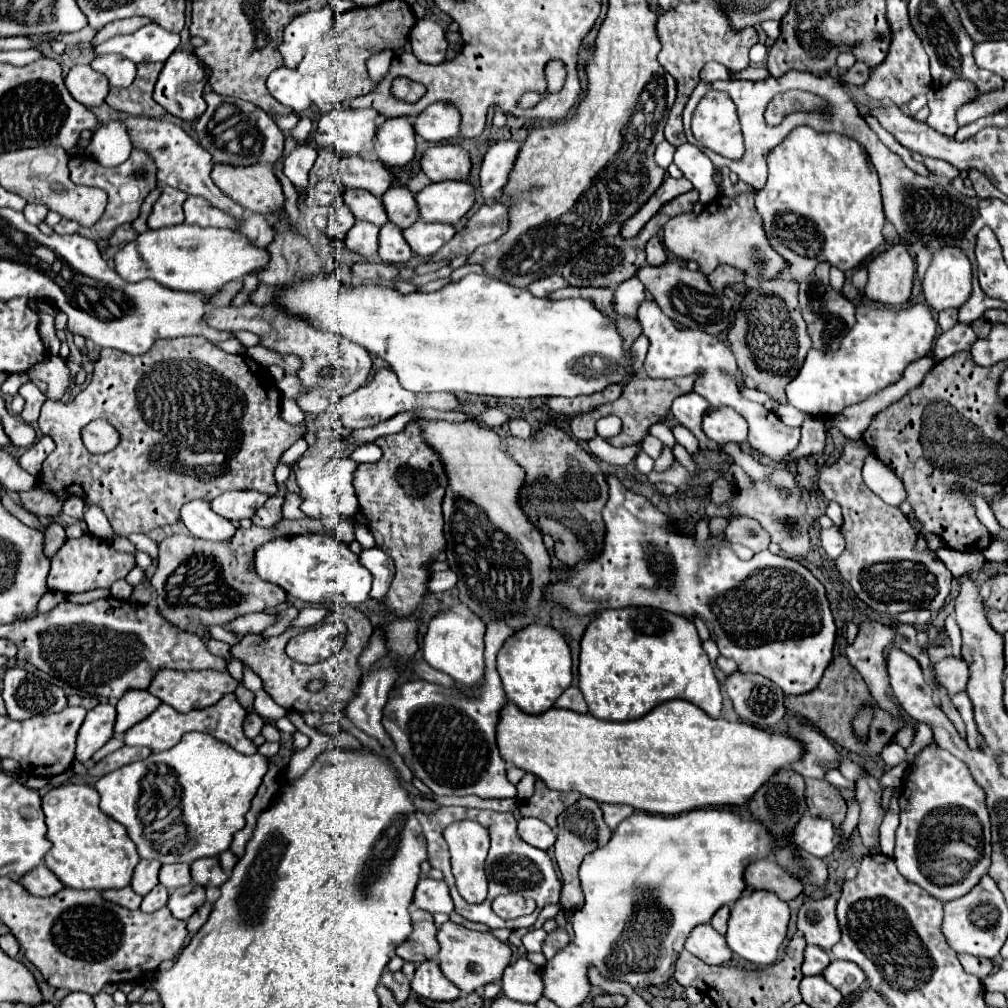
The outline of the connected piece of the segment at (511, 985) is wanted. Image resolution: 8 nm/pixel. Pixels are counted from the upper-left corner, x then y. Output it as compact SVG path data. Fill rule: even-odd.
M520 957L504 971L502 995L520 1003L536 1003L544 991L540 971L534 963Z

